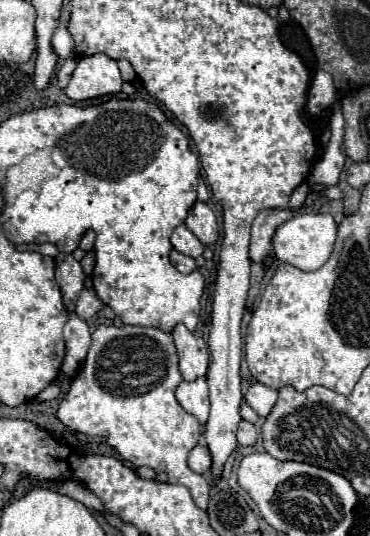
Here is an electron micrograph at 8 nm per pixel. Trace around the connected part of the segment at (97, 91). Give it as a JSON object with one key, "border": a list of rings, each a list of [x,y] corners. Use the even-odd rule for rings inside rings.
{"border":[[[93,54],[79,58],[79,64],[65,88],[65,94],[73,102],[91,100],[121,90],[121,74],[117,62],[105,54]]]}

